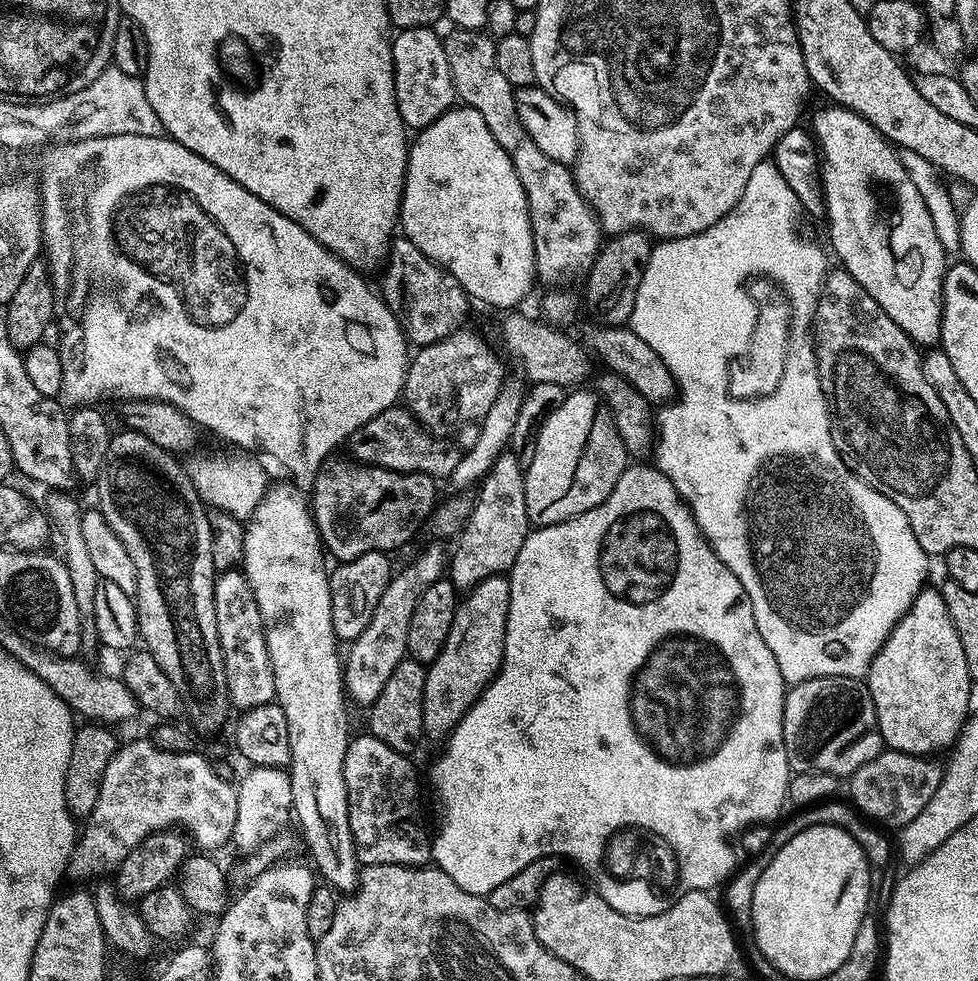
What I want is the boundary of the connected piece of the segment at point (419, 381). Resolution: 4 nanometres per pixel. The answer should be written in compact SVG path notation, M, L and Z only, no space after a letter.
M461 330L433 344L425 344L417 351L420 352L417 356L415 353L411 357L408 373L404 379L402 400L419 424L433 434L448 434L461 424L483 420L486 410L494 406L494 398L498 398L500 388L506 379L505 361L503 359L500 361L496 357L497 349L495 347L492 349L478 333L468 331Z

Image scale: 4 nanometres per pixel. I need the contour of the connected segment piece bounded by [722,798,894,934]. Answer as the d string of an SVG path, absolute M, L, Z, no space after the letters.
M840 798L822 800L819 804L813 804L797 812L800 813L798 813L797 816L790 817L785 824L777 823L775 825L777 828L776 833L772 836L772 844L766 845L765 848L741 870L741 872L739 869L739 871L727 881L726 887L723 889L723 892L725 891L724 896L722 895L723 903L726 905L727 911L730 913L735 927L739 929L741 933L743 933L742 931L744 931L745 934L751 933L754 886L758 882L758 878L762 878L762 870L766 870L766 866L770 866L773 854L776 853L778 848L786 846L786 842L790 842L790 838L794 838L794 834L798 834L810 826L818 826L819 824L837 824L838 827L846 829L850 835L855 838L858 842L858 846L862 846L862 850L866 854L867 859L870 859L872 856L894 856L893 845L888 845L887 838L880 833L883 831L881 831L875 823L865 819L851 803L845 802L845 804L843 804L843 802L840 801Z

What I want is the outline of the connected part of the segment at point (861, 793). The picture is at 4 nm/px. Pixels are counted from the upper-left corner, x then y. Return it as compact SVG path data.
M879 752L847 781L848 792L852 795L851 803L877 825L889 824L893 830L905 828L914 822L914 818L918 818L918 814L922 814L930 798L934 798L934 790L938 790L942 782L945 765L935 764L933 760L935 759L905 752Z

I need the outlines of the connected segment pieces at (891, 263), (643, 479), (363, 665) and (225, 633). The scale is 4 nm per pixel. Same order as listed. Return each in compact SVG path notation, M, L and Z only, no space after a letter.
M828 107L830 108L820 108L813 114L810 131L818 145L821 187L824 189L825 200L824 216L826 221L828 220L828 240L832 243L833 248L831 251L834 256L834 251L836 251L836 256L840 259L839 267L848 272L850 278L854 278L854 282L858 282L858 286L862 286L862 290L866 290L866 294L870 294L870 298L874 298L874 302L878 302L878 306L882 306L882 310L886 310L886 314L890 314L890 318L894 318L894 322L898 322L898 326L911 340L916 341L920 346L935 345L939 341L940 327L942 326L941 288L944 285L946 253L942 242L938 242L938 234L934 231L934 222L930 222L930 210L926 210L926 202L922 202L922 198L918 195L918 189L914 187L914 182L910 182L910 174L906 174L906 166L902 166L899 151L892 143L877 128L870 126L870 122L866 122L866 118L862 118L851 108Z
M636 462L624 469L624 472L618 478L614 490L594 510L586 510L586 514L578 514L566 522L551 524L545 528L537 527L529 531L526 542L522 542L522 550L518 550L518 558L514 558L514 566L507 573L508 585L510 586L510 610L506 618L506 638L504 639L504 657L500 663L500 669L490 683L484 687L484 693L470 706L470 710L465 714L453 732L449 732L443 741L444 753L432 764L432 788L436 791L436 796L440 799L440 829L435 829L432 836L432 860L435 867L440 868L466 894L487 897L494 886L502 886L506 878L514 878L518 870L526 870L530 862L534 862L543 856L554 856L568 860L573 860L577 865L589 864L596 861L596 856L600 856L599 844L604 842L604 836L616 828L616 824L650 824L656 828L657 832L664 832L668 840L676 843L676 851L680 852L680 864L685 864L687 878L691 884L692 892L708 892L709 890L719 889L733 875L732 868L732 848L728 845L727 836L732 836L735 832L740 832L743 828L748 828L751 824L760 824L763 820L775 821L784 804L788 800L788 782L790 779L790 769L788 759L786 758L786 746L784 745L784 731L782 722L784 721L784 693L786 685L782 678L782 670L778 670L778 662L774 654L770 654L770 646L758 634L758 622L754 622L754 610L750 606L750 598L738 578L734 578L734 570L718 558L716 551L710 547L707 538L702 534L694 514L690 511L684 499L678 494L678 490L672 485L672 480L666 478L659 468L648 462Z
M432 544L422 549L401 572L399 569L393 575L392 581L386 586L386 594L382 594L382 598L378 598L378 606L374 606L374 618L370 618L370 626L362 630L359 638L351 641L349 648L352 649L346 652L342 660L344 686L353 705L371 706L378 694L382 694L382 686L386 686L390 674L394 674L394 666L406 659L414 606L418 606L418 598L426 594L431 584L442 579L449 563L449 549L444 549L440 544Z
M229 570L216 579L216 625L220 649L224 655L228 702L233 709L247 710L254 706L271 704L276 699L274 670L266 650L266 634L258 602L254 598L248 577L240 570Z

